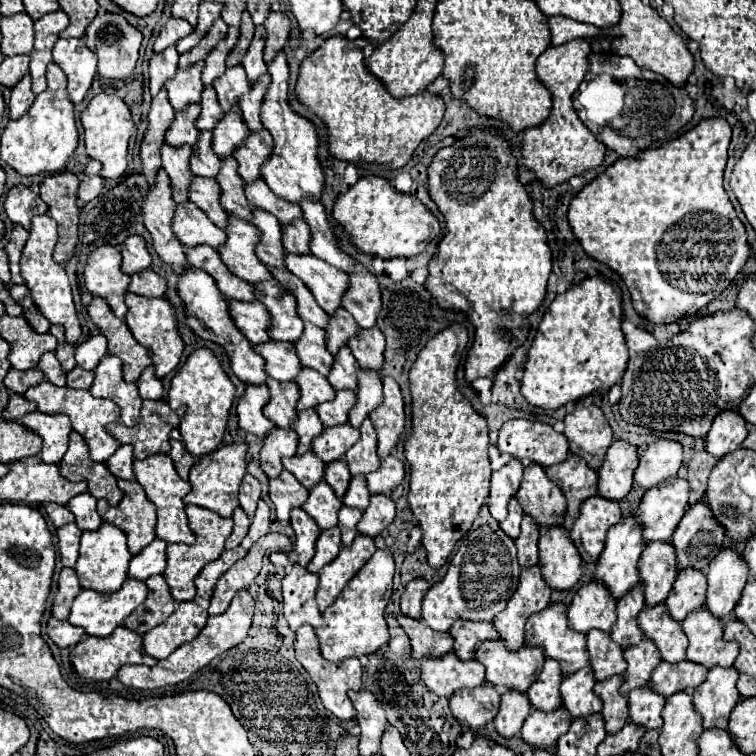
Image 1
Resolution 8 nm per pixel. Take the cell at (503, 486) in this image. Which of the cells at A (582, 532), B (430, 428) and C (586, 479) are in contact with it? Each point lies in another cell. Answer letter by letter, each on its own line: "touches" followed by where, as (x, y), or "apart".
A: apart
B: touches (489, 487)
C: apart

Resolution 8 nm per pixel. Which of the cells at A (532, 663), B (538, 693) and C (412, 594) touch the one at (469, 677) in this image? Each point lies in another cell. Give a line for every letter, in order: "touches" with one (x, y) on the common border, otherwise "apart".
A: touches (483, 668)
B: apart
C: apart

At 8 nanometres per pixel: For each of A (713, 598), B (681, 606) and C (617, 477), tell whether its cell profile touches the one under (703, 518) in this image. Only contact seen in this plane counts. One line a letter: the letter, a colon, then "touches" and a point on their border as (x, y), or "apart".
A: touches (713, 559)
B: touches (695, 568)
C: apart

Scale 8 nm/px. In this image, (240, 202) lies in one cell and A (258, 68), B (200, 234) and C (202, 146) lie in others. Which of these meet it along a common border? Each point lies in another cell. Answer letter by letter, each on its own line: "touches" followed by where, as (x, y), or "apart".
A: apart
B: apart
C: touches (219, 169)

